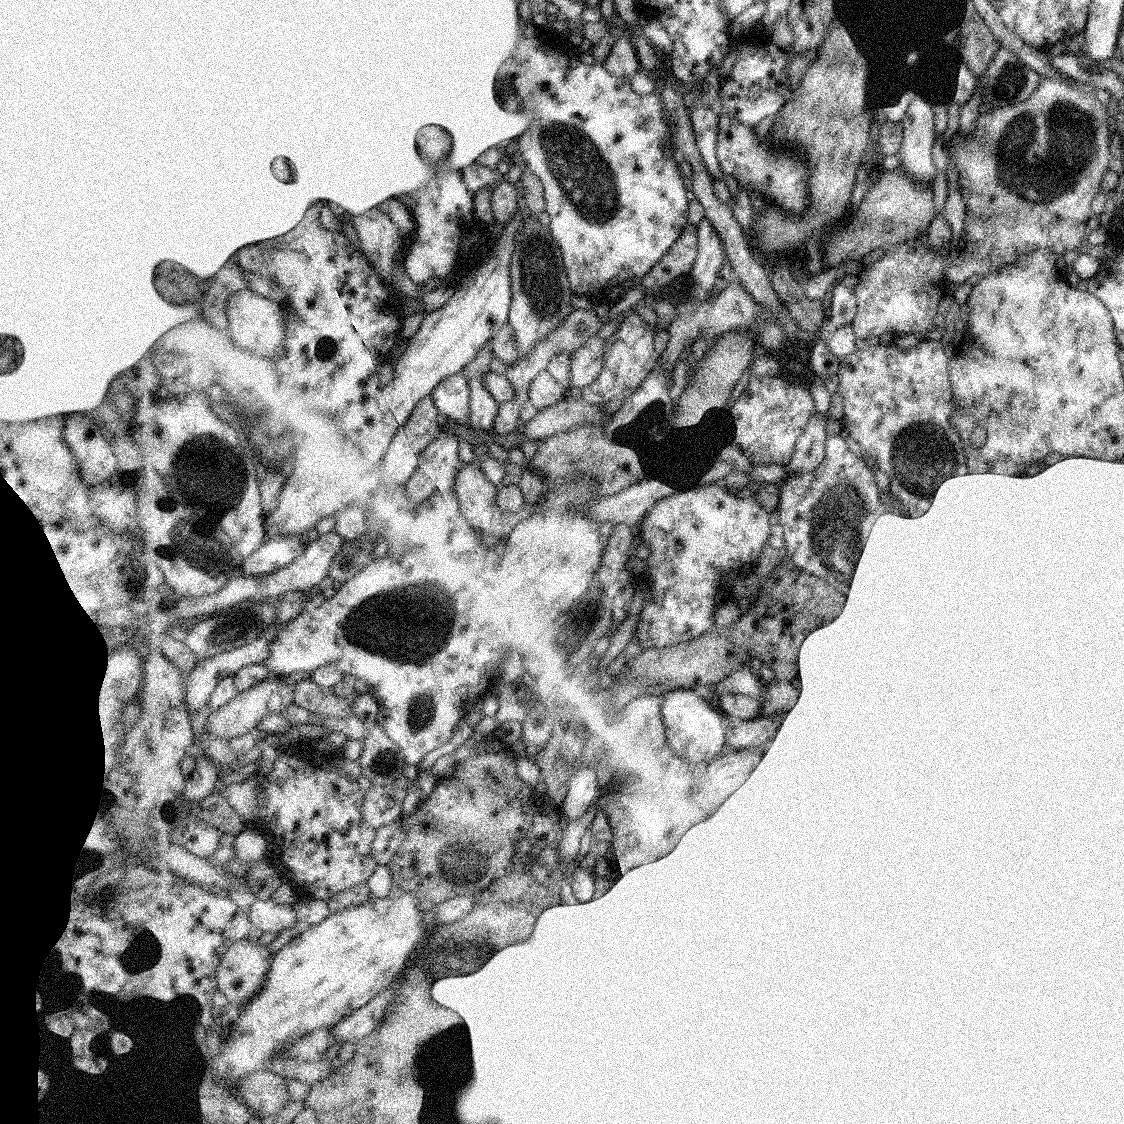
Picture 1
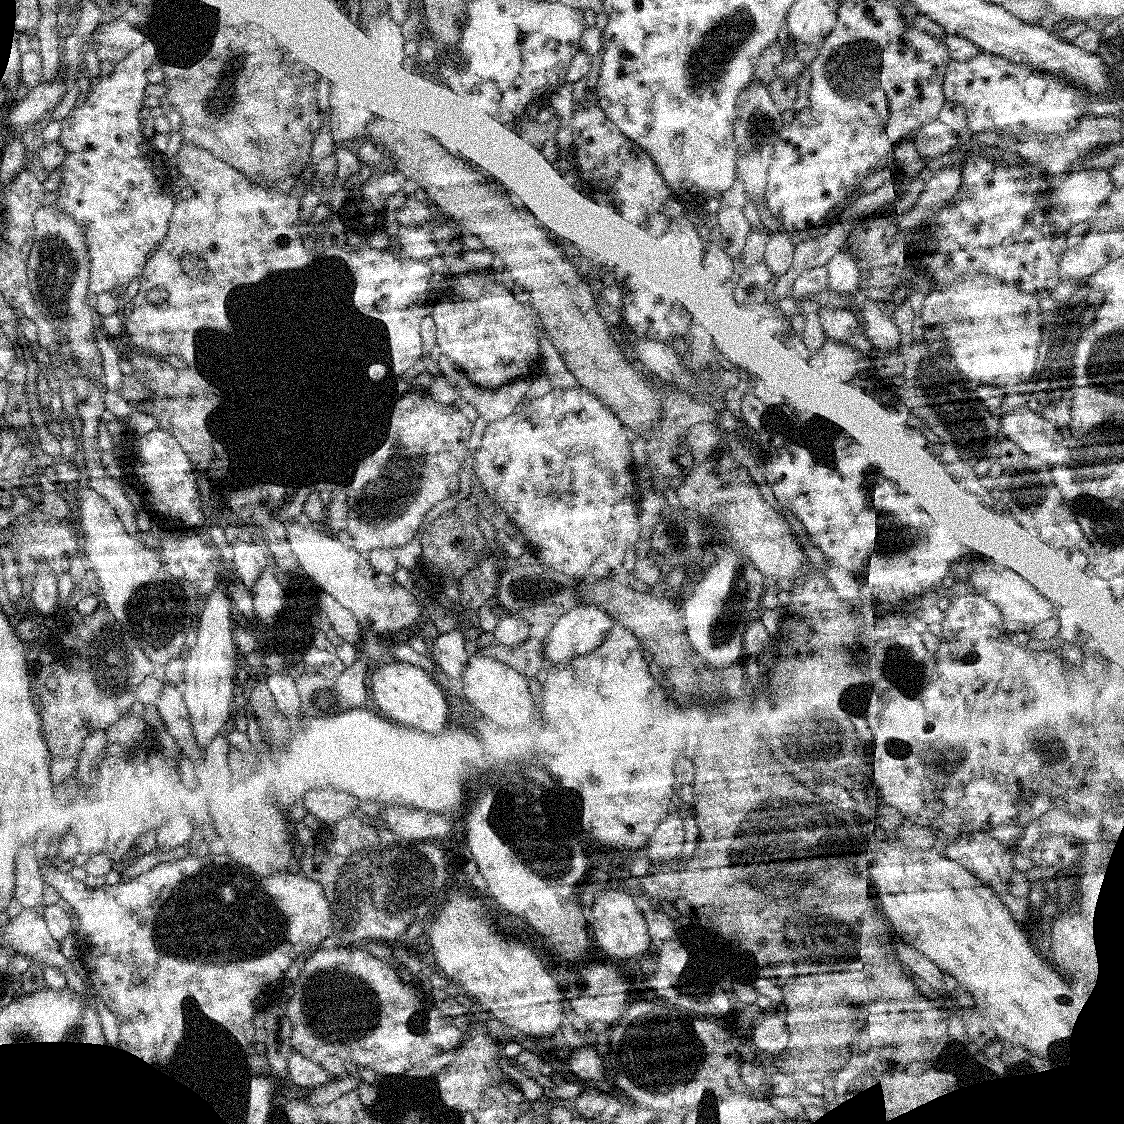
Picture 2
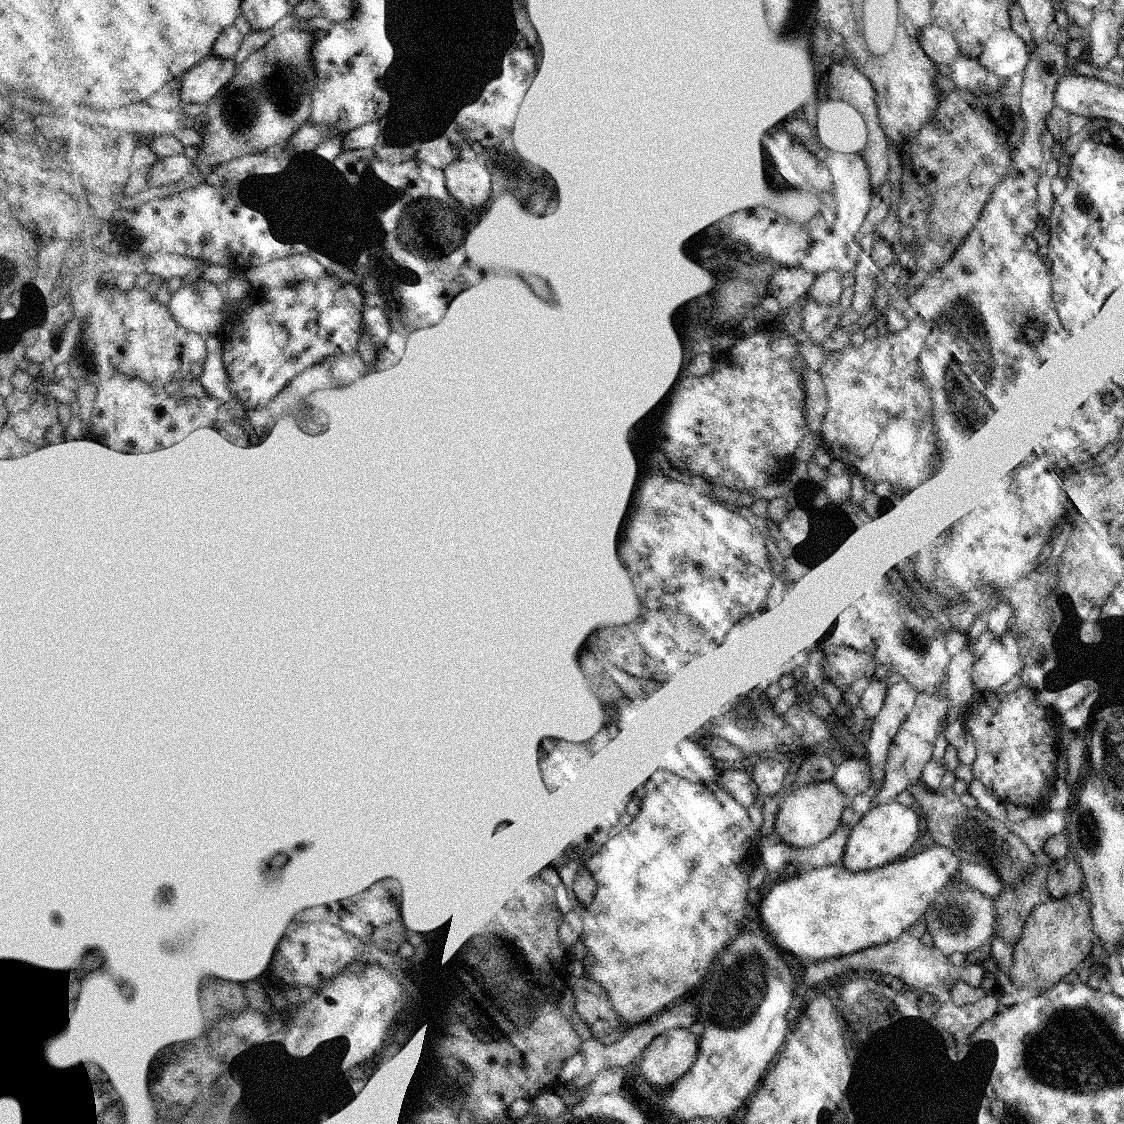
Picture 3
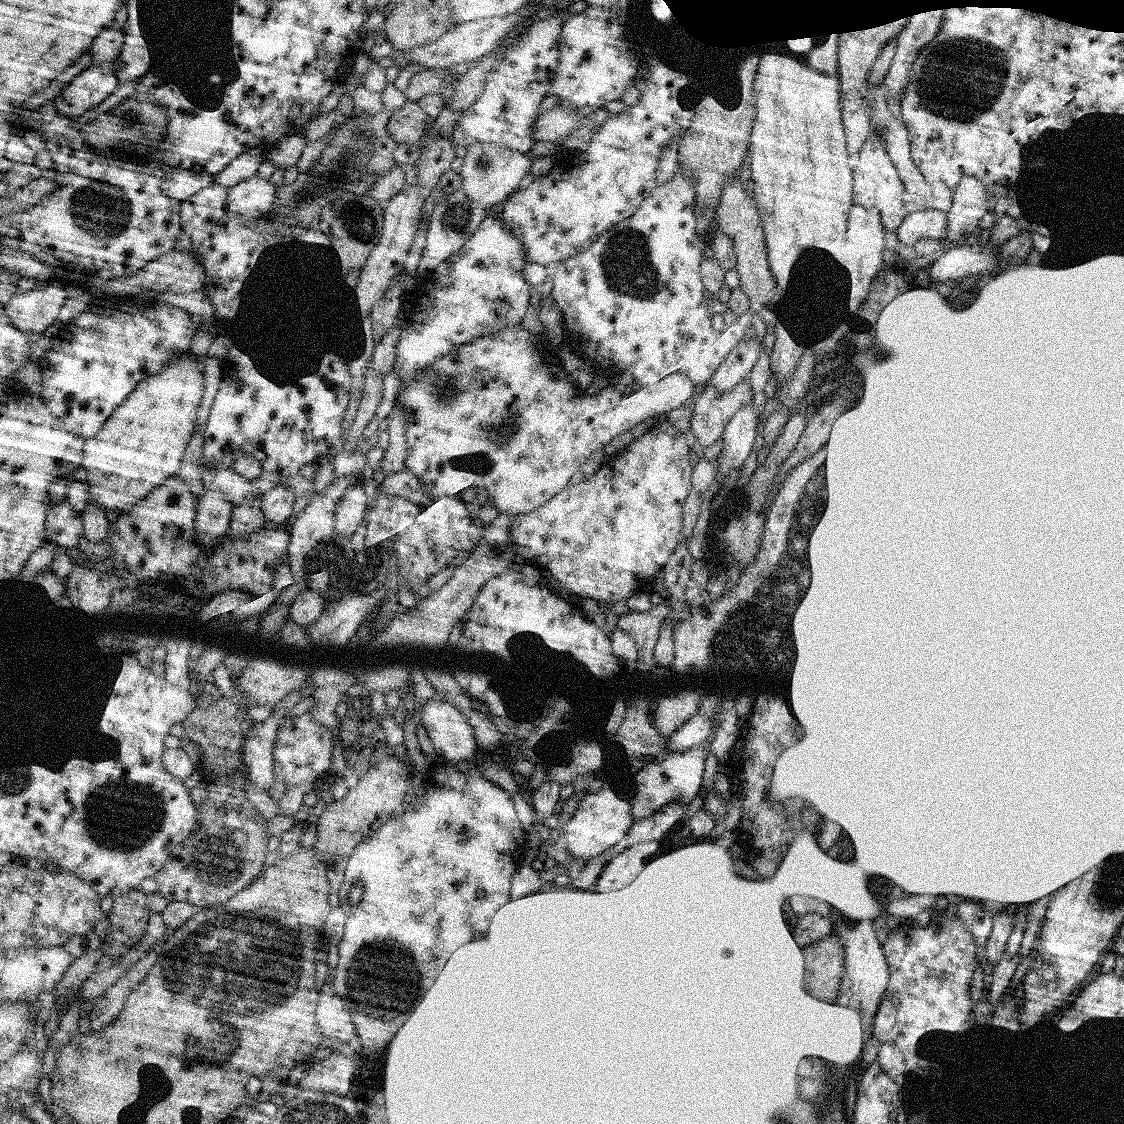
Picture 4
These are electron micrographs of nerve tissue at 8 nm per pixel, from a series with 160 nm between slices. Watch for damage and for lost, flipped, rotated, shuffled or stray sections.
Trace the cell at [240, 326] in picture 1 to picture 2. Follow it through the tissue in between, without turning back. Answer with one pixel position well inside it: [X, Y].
[1073, 200]

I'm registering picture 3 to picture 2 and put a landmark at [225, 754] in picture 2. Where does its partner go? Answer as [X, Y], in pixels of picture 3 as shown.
[1085, 888]

